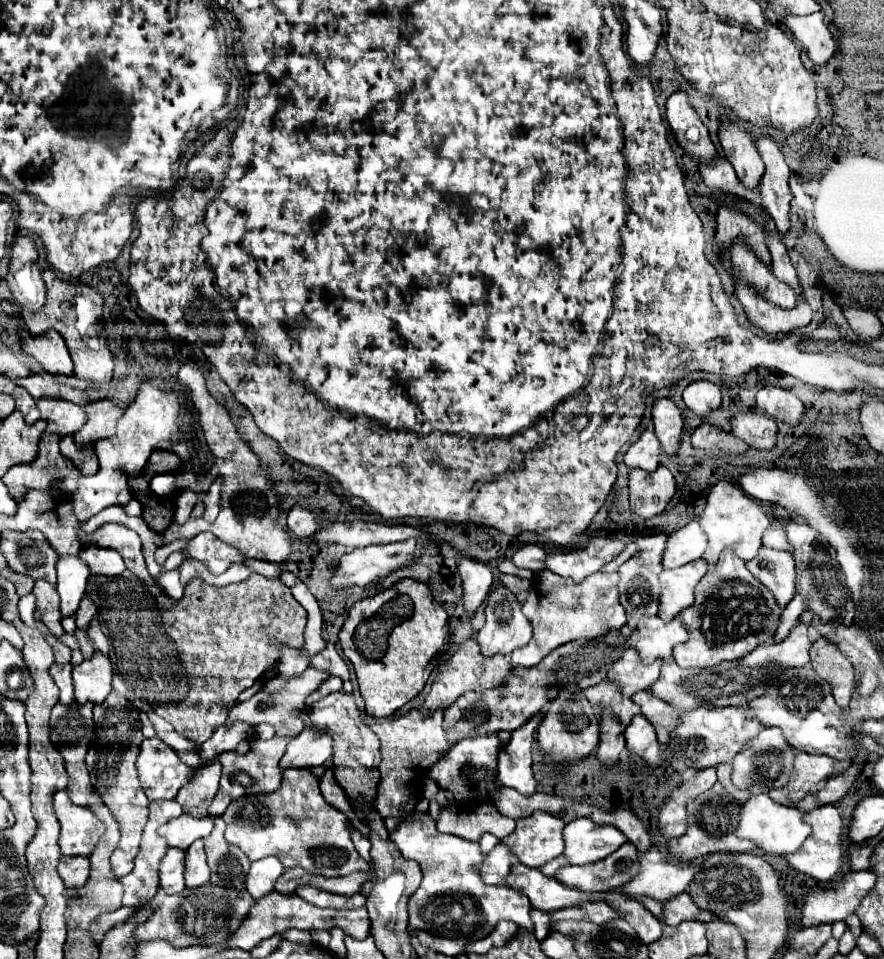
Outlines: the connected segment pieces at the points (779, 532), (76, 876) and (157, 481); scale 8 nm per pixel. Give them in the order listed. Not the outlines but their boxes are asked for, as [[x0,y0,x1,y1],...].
[[764,525,792,551],[58,857,90,887],[150,475,174,497]]

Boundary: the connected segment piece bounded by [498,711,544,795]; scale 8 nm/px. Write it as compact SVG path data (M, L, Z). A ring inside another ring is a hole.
M544 711L536 713L522 729L516 729L498 757L498 781L522 795L536 793L536 779L532 771L532 735L542 717Z

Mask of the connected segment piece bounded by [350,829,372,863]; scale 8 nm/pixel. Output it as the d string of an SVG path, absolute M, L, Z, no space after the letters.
M350 829L350 831L352 831L352 841L354 841L354 845L356 845L356 851L358 851L368 863L372 863L372 857L370 857L370 841L368 841L368 837L362 835L358 829Z

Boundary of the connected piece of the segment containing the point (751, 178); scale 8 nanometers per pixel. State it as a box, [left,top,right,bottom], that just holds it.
[720,121,764,189]

